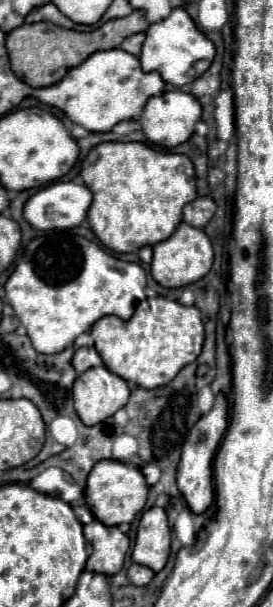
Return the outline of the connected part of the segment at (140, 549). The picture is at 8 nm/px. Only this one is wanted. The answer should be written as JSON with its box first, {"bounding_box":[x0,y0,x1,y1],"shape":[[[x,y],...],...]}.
{"bounding_box":[133,507,171,571],"shape":[[[151,507],[143,513],[137,529],[137,539],[133,547],[133,561],[161,571],[169,559],[171,551],[171,529],[167,523],[167,515],[161,507]]]}

